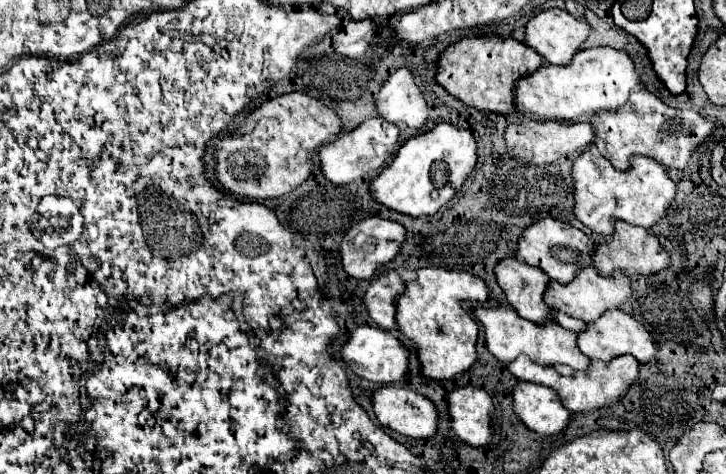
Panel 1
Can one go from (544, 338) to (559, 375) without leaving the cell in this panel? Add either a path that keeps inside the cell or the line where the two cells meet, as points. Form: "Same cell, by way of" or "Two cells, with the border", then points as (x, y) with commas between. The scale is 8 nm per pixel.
Two cells, with the border (521, 355), (526, 355), (532, 362), (544, 366), (565, 364), (577, 371), (586, 370)

